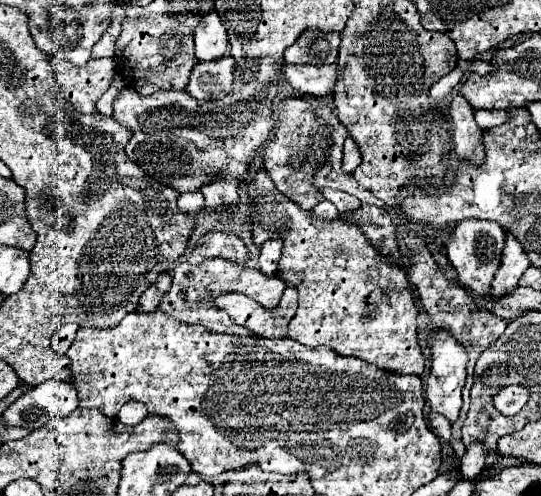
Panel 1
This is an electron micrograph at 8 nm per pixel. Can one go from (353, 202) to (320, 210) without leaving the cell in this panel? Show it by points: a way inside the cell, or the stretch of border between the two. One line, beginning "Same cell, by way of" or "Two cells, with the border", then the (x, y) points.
Two cells, with the border (323, 199), (332, 202), (332, 204), (334, 204), (334, 206), (336, 206), (336, 208), (342, 213), (342, 216)

